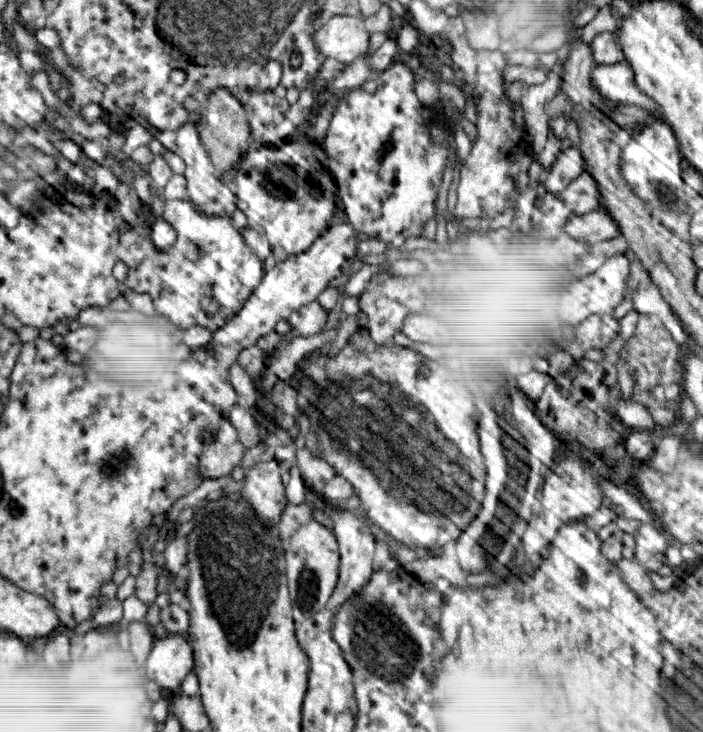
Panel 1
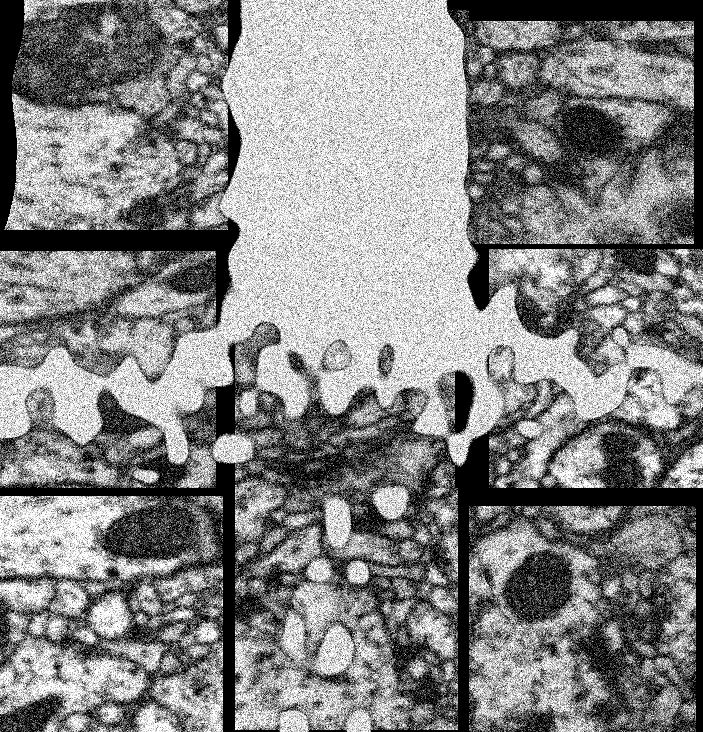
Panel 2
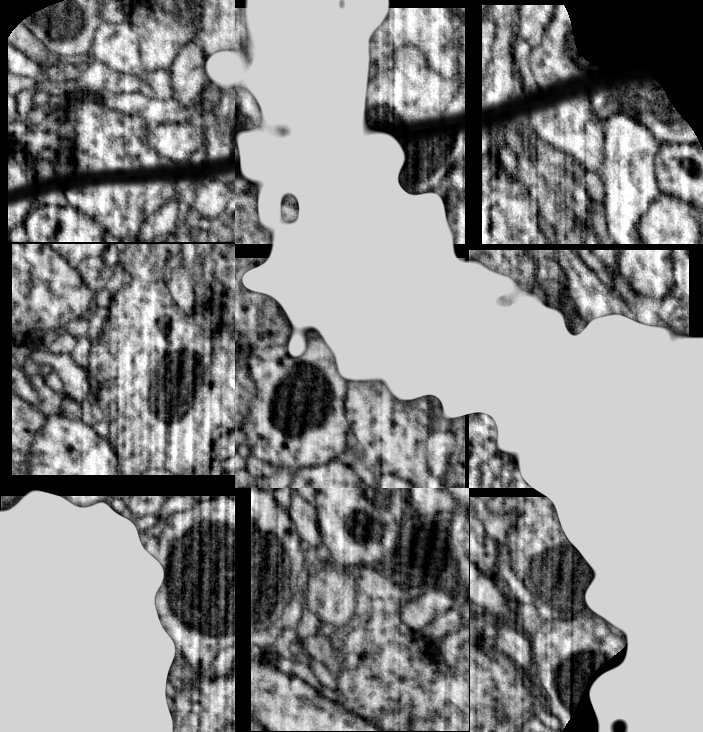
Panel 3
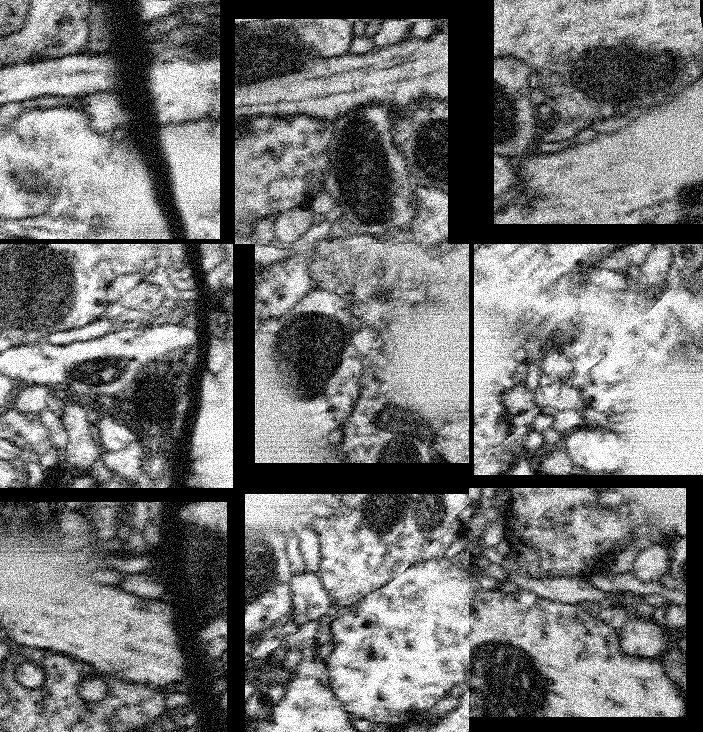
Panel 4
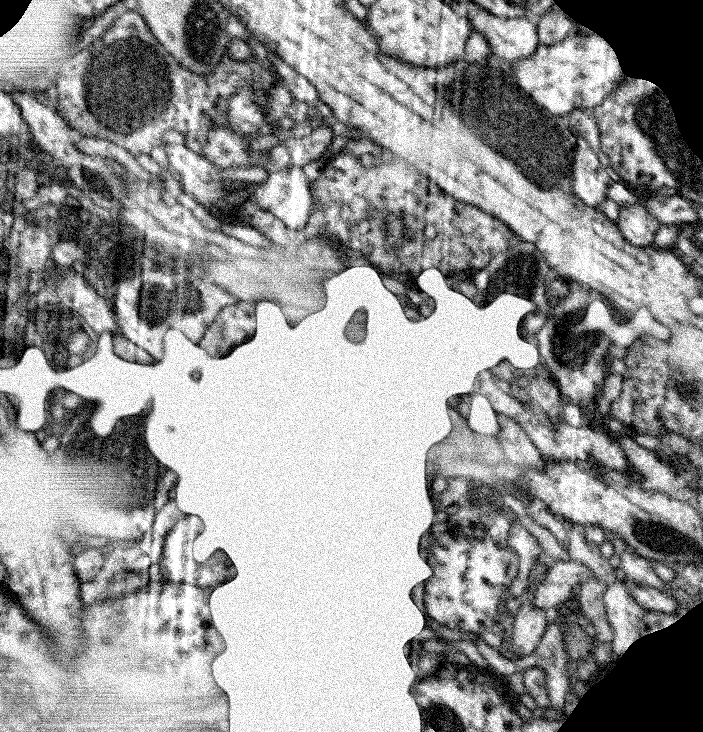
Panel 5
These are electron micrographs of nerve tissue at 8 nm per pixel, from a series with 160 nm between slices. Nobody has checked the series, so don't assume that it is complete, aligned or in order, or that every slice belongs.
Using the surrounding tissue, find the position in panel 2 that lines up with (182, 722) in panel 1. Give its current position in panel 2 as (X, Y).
(51, 597)

